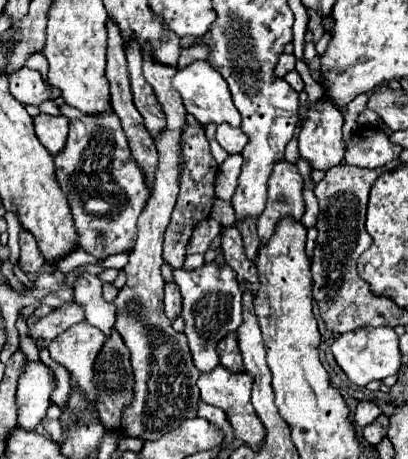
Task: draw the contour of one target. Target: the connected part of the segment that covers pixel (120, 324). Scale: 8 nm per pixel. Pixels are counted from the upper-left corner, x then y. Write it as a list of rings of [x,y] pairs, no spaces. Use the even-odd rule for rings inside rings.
[[[150,54],[144,56],[144,78],[154,88],[158,102],[164,108],[168,128],[154,140],[160,154],[154,190],[138,218],[136,248],[130,254],[128,264],[124,266],[128,282],[114,300],[118,308],[116,330],[132,354],[132,370],[134,370],[134,400],[122,410],[122,434],[128,438],[140,438],[144,442],[158,440],[162,434],[178,428],[184,420],[194,418],[196,404],[200,400],[196,386],[200,374],[198,370],[194,370],[190,350],[186,346],[186,336],[174,332],[172,322],[166,318],[166,314],[162,314],[162,298],[164,298],[164,280],[160,276],[162,238],[178,198],[180,128],[186,122],[186,108],[182,106],[182,98],[178,90],[174,90],[172,86],[174,74],[176,68],[154,62]],[[154,330],[158,330],[160,334],[154,334]]]

